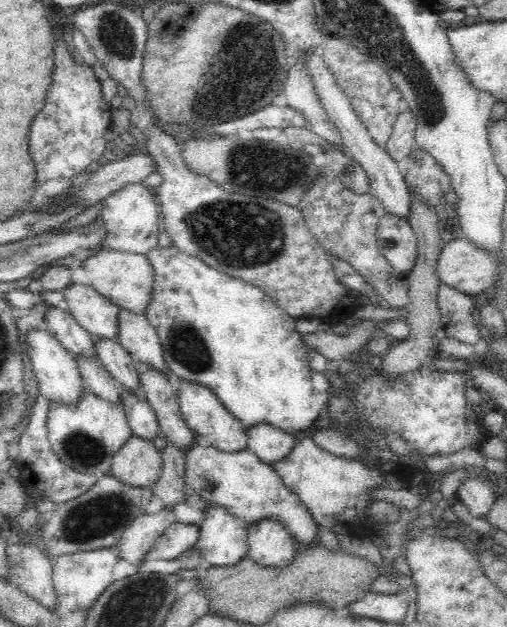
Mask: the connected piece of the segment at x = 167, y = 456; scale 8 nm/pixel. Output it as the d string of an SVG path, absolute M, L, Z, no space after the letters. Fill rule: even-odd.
M167 441L167 444L160 451L161 453L161 474L157 479L157 482L154 482L154 485L151 487L152 493L161 498L164 506L175 506L178 502L183 500L183 496L186 494L185 488L185 455L184 451L180 449L179 446L173 445L172 442Z

